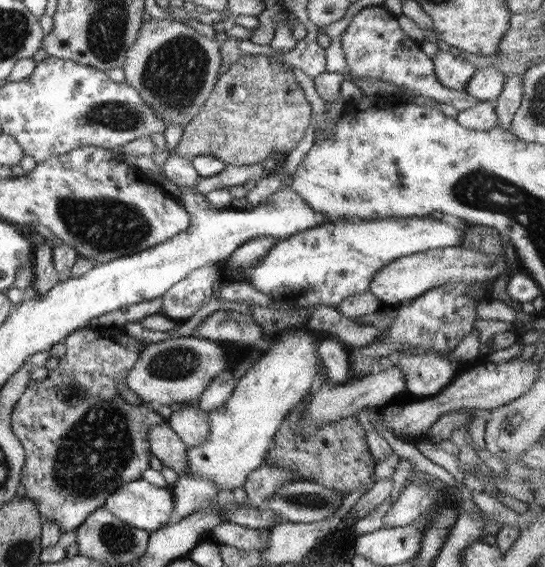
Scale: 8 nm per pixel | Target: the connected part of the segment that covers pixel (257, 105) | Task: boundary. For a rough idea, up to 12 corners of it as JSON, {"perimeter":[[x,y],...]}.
{"perimeter":[[243,54],[174,154],[251,167],[313,111],[283,59]]}

